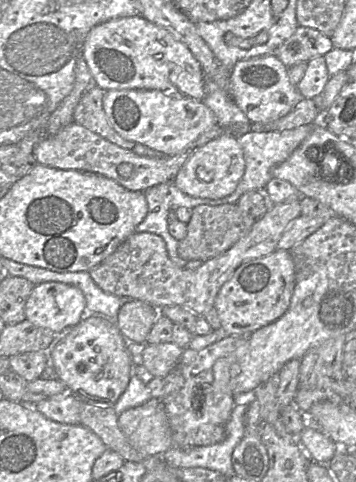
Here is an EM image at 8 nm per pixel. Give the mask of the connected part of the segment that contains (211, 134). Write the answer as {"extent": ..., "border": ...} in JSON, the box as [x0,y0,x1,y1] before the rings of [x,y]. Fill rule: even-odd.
{"extent":[33,122,226,192],"border":[[[72,122],[52,135],[36,138],[33,145],[33,155],[37,164],[62,170],[77,170],[99,174],[114,180],[130,191],[144,192],[153,186],[174,181],[181,167],[196,149],[217,139],[224,133],[226,133],[224,128],[216,124],[203,133],[182,153],[166,157],[142,157],[131,150],[109,142],[76,122]]]}

